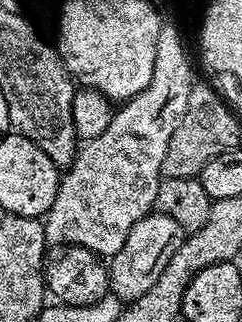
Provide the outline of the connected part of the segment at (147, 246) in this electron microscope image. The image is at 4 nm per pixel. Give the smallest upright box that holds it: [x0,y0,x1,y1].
[107,212,185,304]

